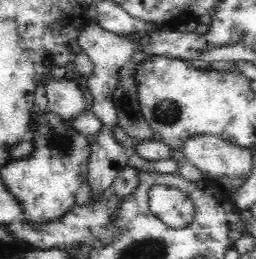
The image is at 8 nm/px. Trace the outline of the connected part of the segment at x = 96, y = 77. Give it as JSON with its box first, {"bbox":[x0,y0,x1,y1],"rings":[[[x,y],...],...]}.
{"bbox":[77,24,137,127],"rings":[[[91,24],[83,27],[77,35],[77,44],[81,51],[85,52],[93,62],[93,72],[87,77],[86,90],[89,92],[93,105],[91,112],[108,127],[119,125],[117,119],[117,107],[113,101],[113,94],[117,90],[117,82],[119,82],[119,70],[131,62],[137,55],[134,42],[128,42],[122,35],[103,30],[98,24]]]}

